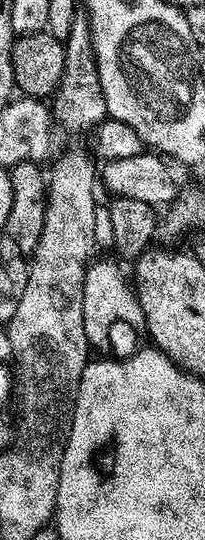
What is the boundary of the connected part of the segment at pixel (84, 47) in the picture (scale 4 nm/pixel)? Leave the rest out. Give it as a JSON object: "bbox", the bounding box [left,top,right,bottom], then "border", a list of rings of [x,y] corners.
{"bbox":[52,19,107,132],"border":[[[75,19],[64,42],[64,70],[62,80],[52,93],[52,120],[62,128],[78,132],[81,128],[97,129],[107,119],[106,99],[100,86],[98,67],[94,61],[94,44],[90,41],[90,26],[85,19]]]}

